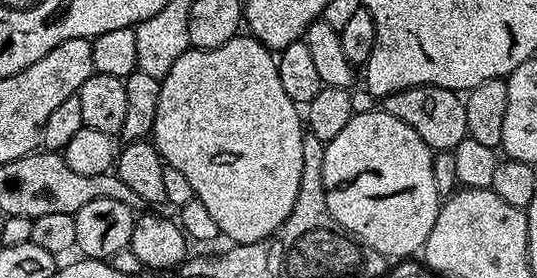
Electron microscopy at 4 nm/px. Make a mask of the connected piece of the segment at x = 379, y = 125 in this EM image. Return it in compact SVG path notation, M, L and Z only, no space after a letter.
M382 110L356 111L349 122L345 122L341 134L325 144L323 181L327 213L360 244L369 245L383 256L411 256L414 252L416 255L429 238L429 230L433 230L441 207L437 182L433 182L434 161L433 149L413 126L405 126L401 118L393 118L393 114Z

